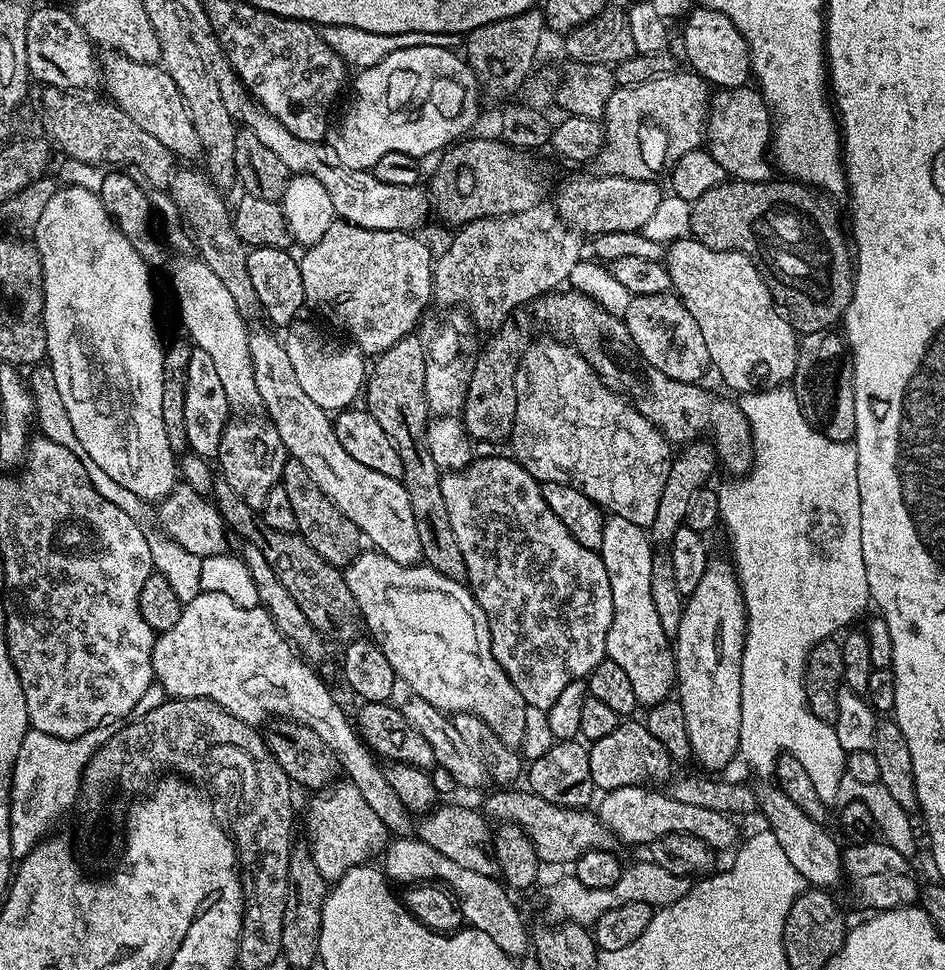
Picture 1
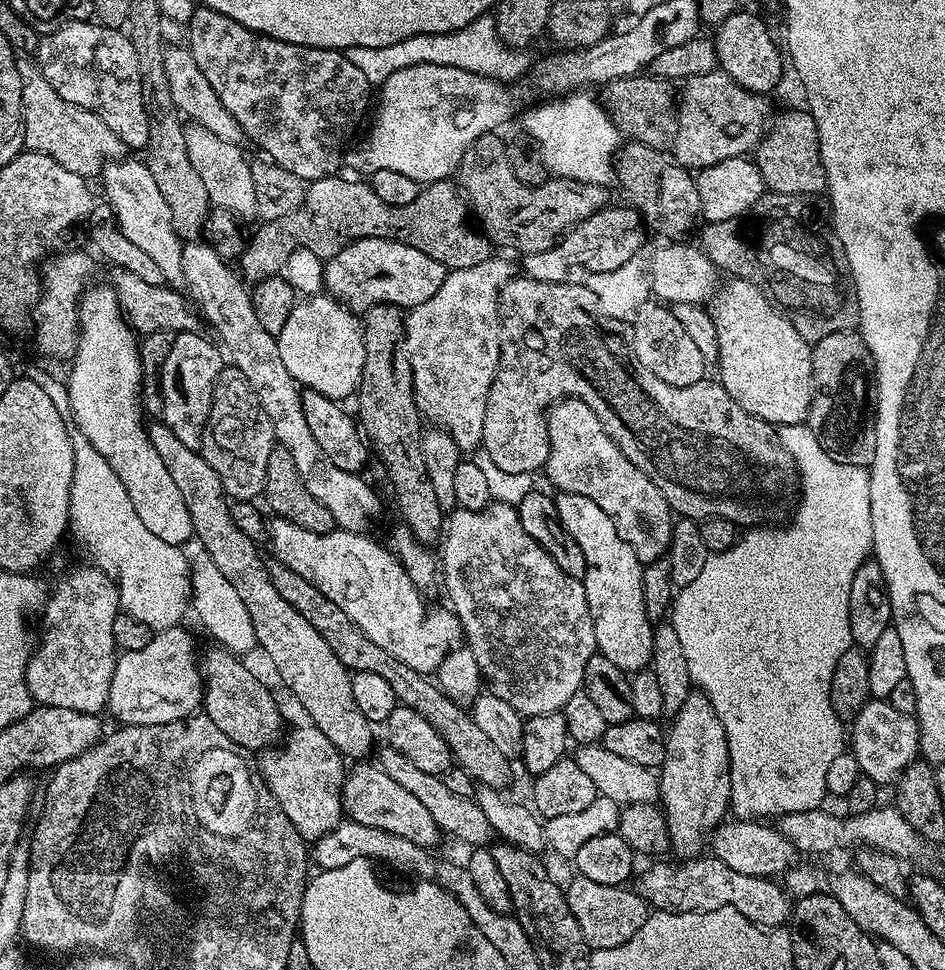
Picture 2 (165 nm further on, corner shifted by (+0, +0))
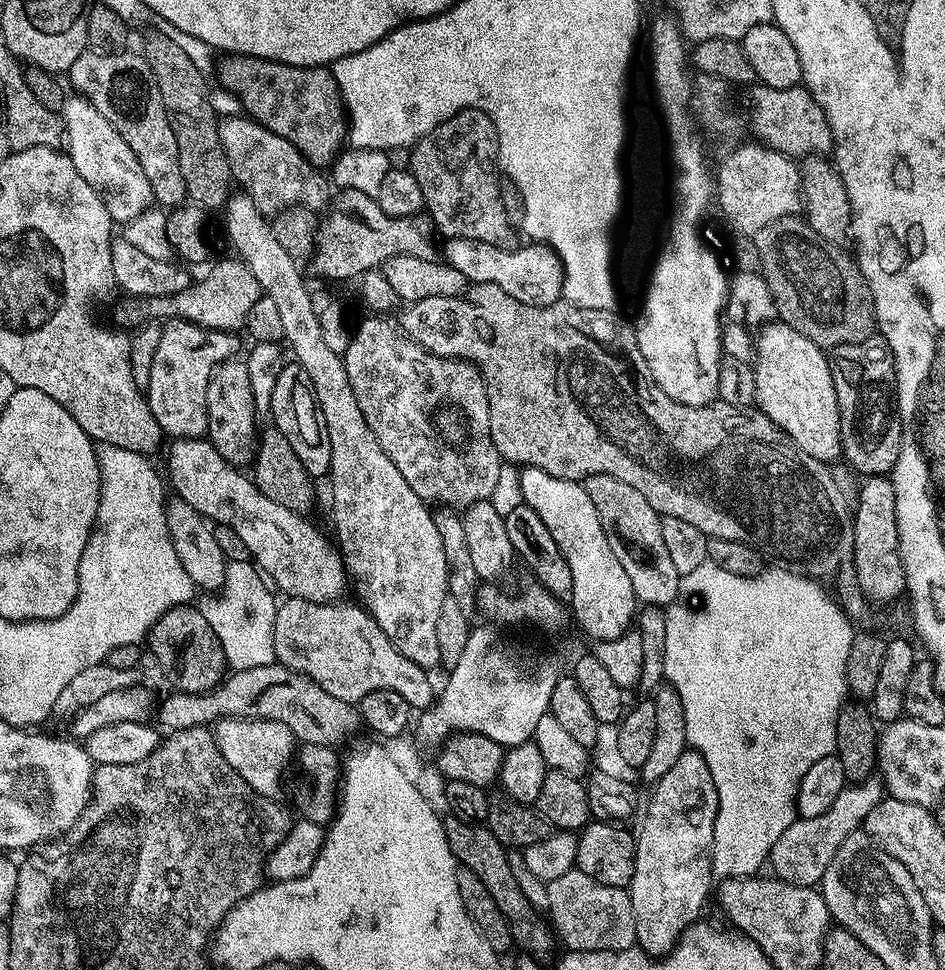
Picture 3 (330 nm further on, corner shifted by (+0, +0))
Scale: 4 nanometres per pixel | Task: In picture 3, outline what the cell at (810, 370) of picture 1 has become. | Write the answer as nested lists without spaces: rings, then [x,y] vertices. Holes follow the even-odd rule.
[[[873,334],[862,342],[839,344],[827,353],[830,378],[834,388],[834,398],[840,419],[840,451],[843,459],[861,477],[888,476],[892,471],[897,452],[900,449],[898,420],[894,415],[894,385],[896,382],[896,363],[892,360],[892,351],[883,336]]]

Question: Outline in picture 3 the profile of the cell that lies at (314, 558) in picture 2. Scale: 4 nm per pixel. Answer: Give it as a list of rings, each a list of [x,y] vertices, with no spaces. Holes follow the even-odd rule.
[[[176,438],[171,443],[168,448],[168,476],[166,472],[171,491],[173,488],[179,499],[194,506],[196,514],[213,525],[230,526],[230,530],[242,538],[257,569],[277,589],[280,587],[285,597],[297,596],[319,604],[336,602],[343,597],[340,595],[350,584],[344,560],[331,543],[328,545],[312,529],[301,513],[286,510],[286,506],[278,506],[278,502],[266,498],[266,494],[258,490],[255,479],[251,475],[243,476],[239,467],[224,460],[207,438]]]

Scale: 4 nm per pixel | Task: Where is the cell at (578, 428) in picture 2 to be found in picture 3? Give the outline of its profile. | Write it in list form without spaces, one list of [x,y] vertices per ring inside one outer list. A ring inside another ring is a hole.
[[[606,474],[587,477],[583,486],[586,494],[590,494],[590,502],[594,502],[594,510],[598,510],[598,518],[602,522],[606,542],[610,542],[610,550],[614,550],[614,558],[622,562],[622,570],[626,570],[630,578],[637,601],[644,606],[671,604],[680,592],[681,574],[674,570],[674,562],[666,551],[660,513],[646,502],[646,498],[642,498],[642,494],[638,494],[638,490]]]

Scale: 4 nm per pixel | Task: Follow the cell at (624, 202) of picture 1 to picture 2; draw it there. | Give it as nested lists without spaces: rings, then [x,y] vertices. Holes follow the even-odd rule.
[[[487,132],[475,140],[466,150],[458,169],[458,184],[471,215],[477,225],[481,224],[483,235],[493,245],[513,244],[520,254],[545,252],[553,248],[575,224],[600,211],[601,189],[597,185],[548,178],[543,184],[533,186],[516,180],[514,170],[510,170],[507,143],[498,137],[496,132]]]

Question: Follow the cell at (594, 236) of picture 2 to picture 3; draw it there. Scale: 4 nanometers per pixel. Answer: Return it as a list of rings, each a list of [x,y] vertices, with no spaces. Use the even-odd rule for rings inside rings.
[[[453,236],[445,239],[442,259],[445,264],[454,266],[466,274],[472,284],[493,284],[502,286],[506,294],[526,302],[528,306],[550,306],[561,299],[564,290],[565,264],[552,248],[543,242],[531,242],[525,248],[521,246],[499,248],[486,242],[478,242],[470,238]]]

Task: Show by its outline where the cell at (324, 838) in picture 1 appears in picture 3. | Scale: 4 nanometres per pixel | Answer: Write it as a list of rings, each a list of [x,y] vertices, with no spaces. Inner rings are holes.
[[[226,716],[215,721],[214,735],[222,758],[230,762],[237,774],[261,798],[276,798],[280,792],[280,779],[284,776],[284,767],[291,756],[293,759],[298,748],[298,741],[292,731],[282,722],[261,720],[251,716]]]

